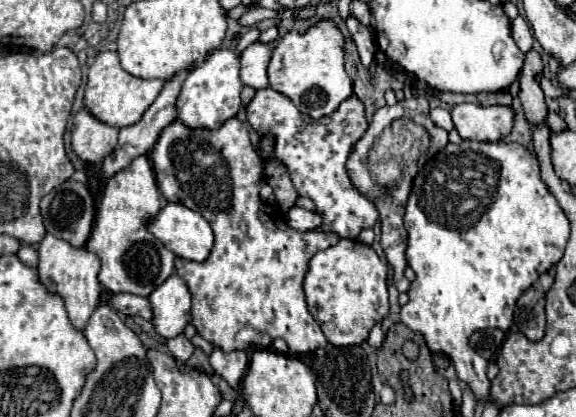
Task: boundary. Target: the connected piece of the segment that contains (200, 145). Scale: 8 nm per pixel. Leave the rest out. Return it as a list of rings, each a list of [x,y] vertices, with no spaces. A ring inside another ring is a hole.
[[[229,118],[217,130],[189,130],[175,120],[161,132],[149,158],[157,176],[157,186],[167,202],[177,202],[199,212],[213,226],[215,244],[209,260],[197,264],[193,260],[175,258],[175,272],[185,280],[191,292],[191,324],[197,328],[197,334],[223,352],[267,348],[275,338],[283,338],[289,344],[291,356],[325,348],[327,338],[305,304],[303,280],[309,270],[309,260],[319,250],[337,244],[339,236],[323,230],[297,232],[287,226],[283,212],[259,198],[263,164],[251,146],[247,126],[237,118]]]

